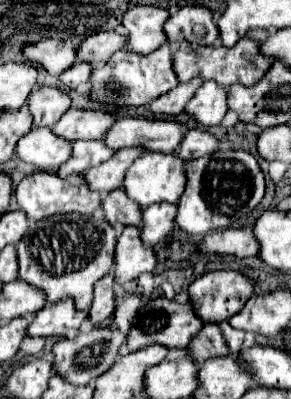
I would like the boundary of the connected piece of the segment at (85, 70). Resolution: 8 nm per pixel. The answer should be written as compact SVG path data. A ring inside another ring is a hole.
M78 60L72 68L68 68L68 72L62 72L62 74L60 74L60 80L62 80L62 84L64 84L66 88L72 88L72 90L86 88L86 84L88 84L90 78L92 78L92 70L94 70L92 64Z

